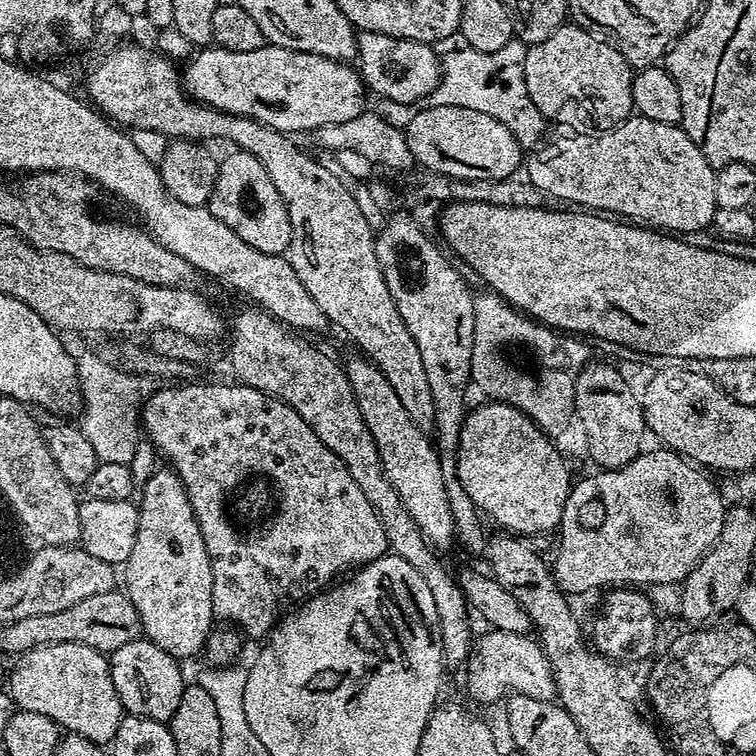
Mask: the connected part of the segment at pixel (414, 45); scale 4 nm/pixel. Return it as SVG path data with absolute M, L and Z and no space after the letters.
M377 32L356 33L356 55L359 63L368 68L381 68L392 75L392 84L380 84L376 92L396 104L412 104L415 100L427 101L440 84L440 57L437 49L421 40L396 40Z

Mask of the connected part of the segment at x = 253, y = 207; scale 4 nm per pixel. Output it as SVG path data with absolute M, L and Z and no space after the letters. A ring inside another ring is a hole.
M238 150L226 164L217 167L216 189L221 196L214 211L220 221L234 230L248 245L271 256L283 255L292 238L293 220L274 182L251 152ZM249 192L253 194L252 198Z

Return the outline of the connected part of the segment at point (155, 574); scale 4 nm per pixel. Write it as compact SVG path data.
M165 470L156 472L148 481L143 481L142 495L138 500L140 521L137 526L137 537L134 548L127 560L122 580L128 583L126 594L138 610L140 627L143 635L153 640L166 654L176 657L177 661L185 662L191 656L205 651L208 637L214 631L214 613L212 611L212 563L208 557L206 544L200 533L200 523L192 513L192 503L188 500L182 482L175 472Z

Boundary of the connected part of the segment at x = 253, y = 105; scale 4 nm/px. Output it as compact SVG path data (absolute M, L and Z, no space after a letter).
M208 46L197 52L200 53L193 58L192 65L189 66L188 72L186 68L184 80L187 91L191 93L197 101L200 101L207 107L219 108L220 111L234 116L250 116L254 120L263 121L263 123L267 124L269 128L273 128L276 132L293 134L292 132L308 132L311 128L324 128L327 124L329 124L329 126L345 124L346 122L350 122L350 118L358 118L366 110L366 104L364 104L364 84L360 81L359 74L352 69L353 65L351 63L331 60L325 56L318 56L313 52L295 52L289 48L278 48L275 46L265 46L250 52L231 52L219 46Z

